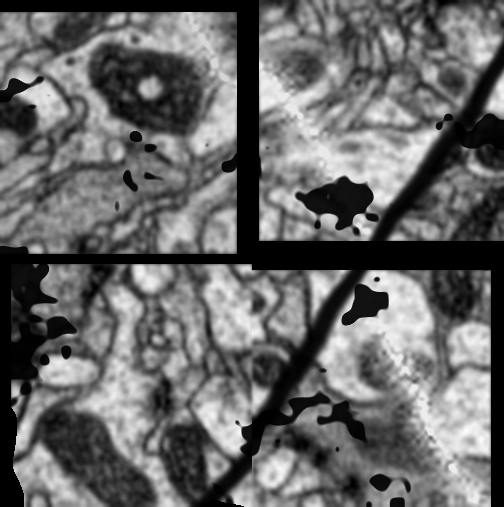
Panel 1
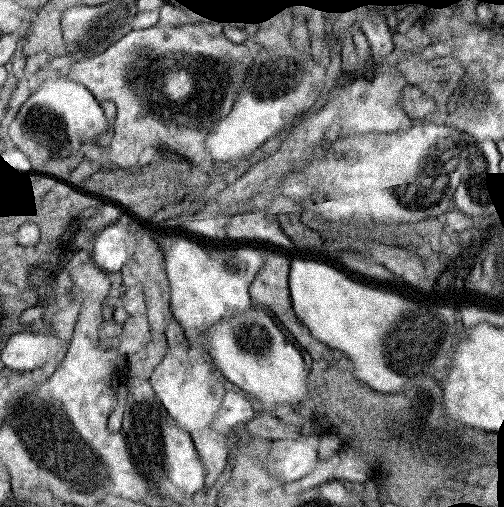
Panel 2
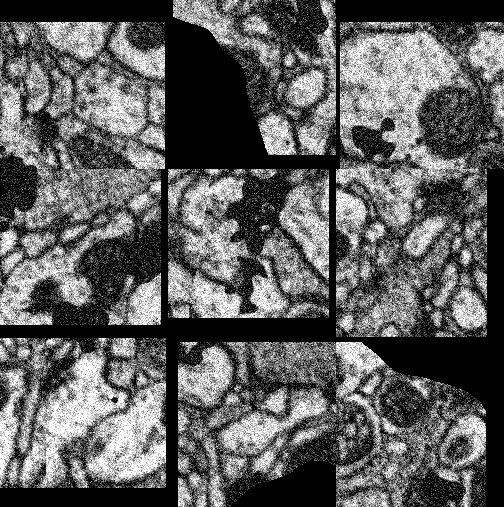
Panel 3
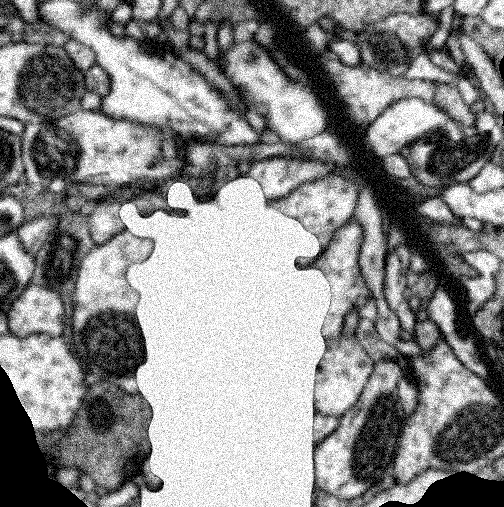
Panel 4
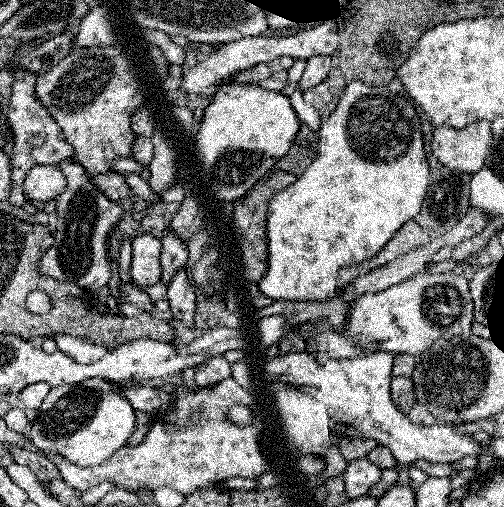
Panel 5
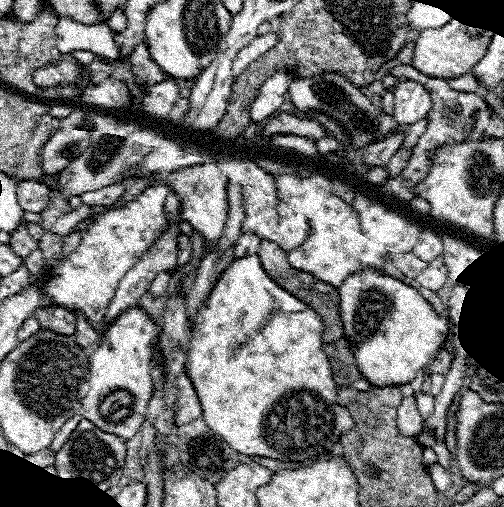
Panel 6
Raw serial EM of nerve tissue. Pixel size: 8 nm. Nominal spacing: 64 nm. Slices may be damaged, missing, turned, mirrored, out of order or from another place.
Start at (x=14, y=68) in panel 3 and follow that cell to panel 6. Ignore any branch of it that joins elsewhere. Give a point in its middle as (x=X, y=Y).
(x=379, y=151)

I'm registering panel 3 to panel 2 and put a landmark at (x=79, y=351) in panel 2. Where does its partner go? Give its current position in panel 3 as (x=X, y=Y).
(x=7, y=95)

